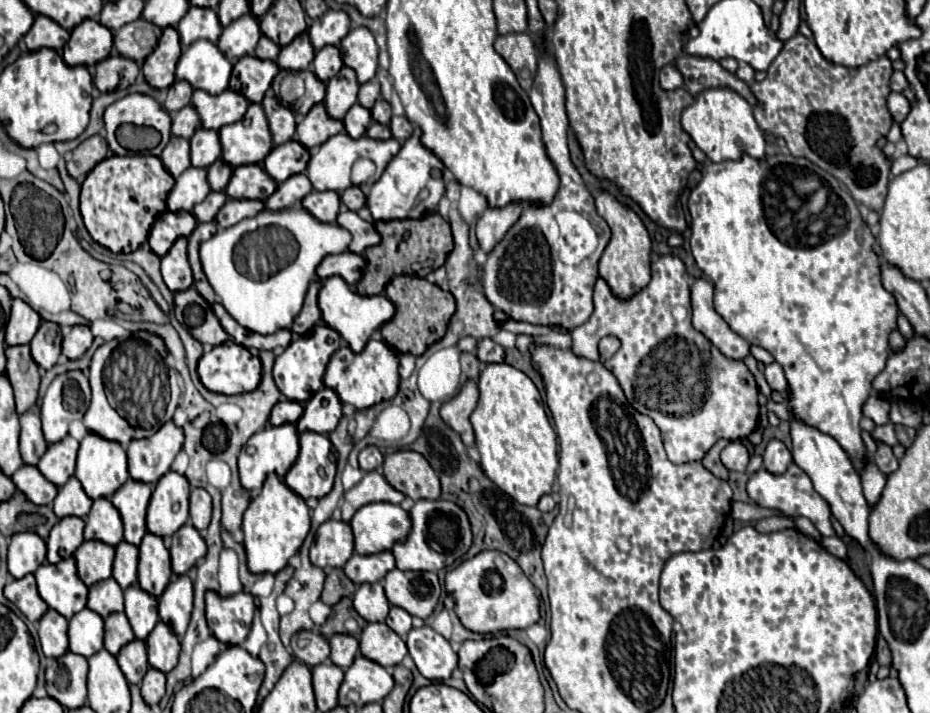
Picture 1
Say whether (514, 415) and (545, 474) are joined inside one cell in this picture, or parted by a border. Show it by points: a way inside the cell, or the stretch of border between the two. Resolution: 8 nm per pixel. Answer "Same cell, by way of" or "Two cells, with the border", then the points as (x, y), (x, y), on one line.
Same cell, by way of (538, 474)

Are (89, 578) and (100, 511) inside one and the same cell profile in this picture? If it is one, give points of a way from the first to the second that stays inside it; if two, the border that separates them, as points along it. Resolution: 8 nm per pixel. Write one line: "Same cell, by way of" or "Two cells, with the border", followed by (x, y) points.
Two cells, with the border (84, 540), (101, 541), (105, 542), (105, 544), (115, 547)

